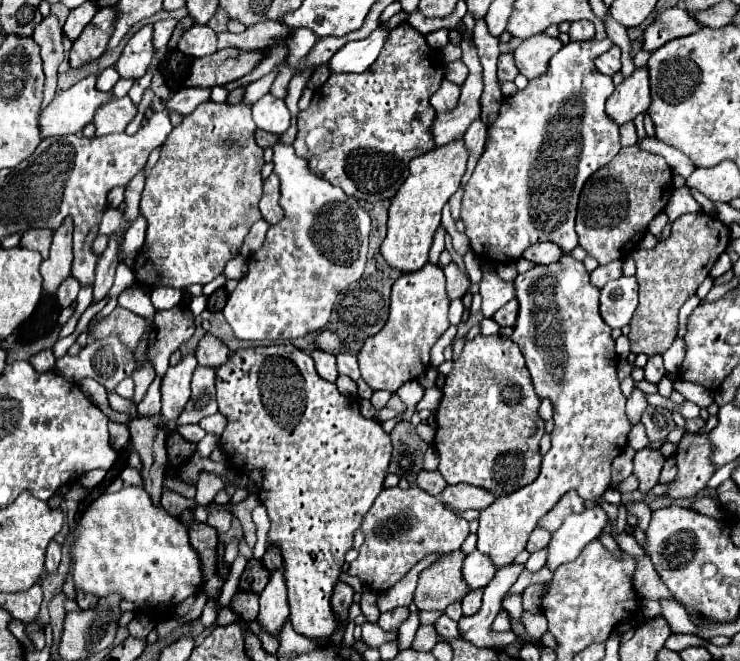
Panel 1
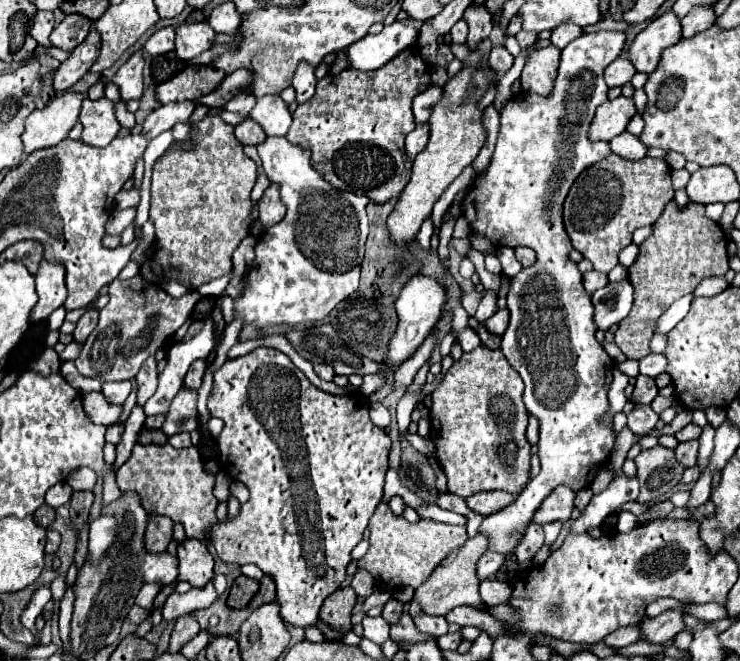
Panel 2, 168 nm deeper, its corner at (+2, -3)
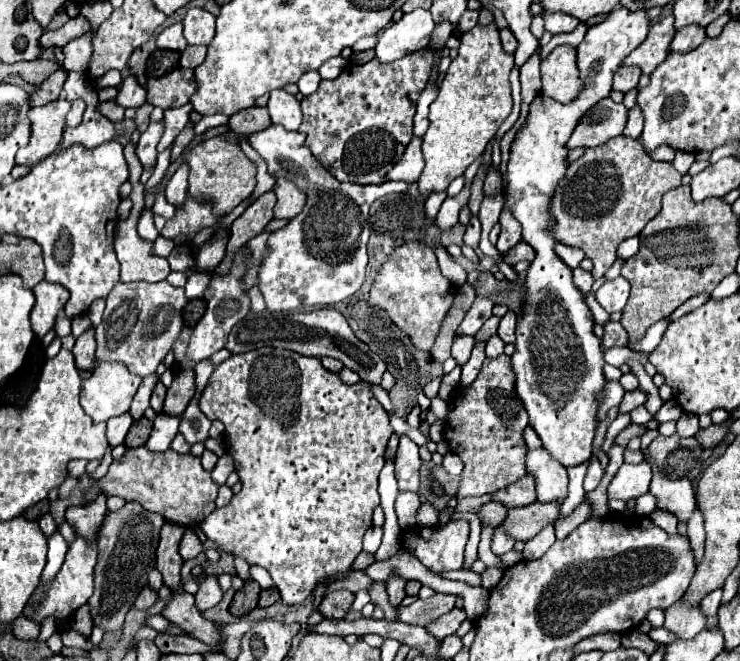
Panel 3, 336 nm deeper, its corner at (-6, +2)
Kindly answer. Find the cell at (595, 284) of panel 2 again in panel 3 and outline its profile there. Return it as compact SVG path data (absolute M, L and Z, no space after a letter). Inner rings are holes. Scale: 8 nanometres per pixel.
M574 268L574 270L572 270L572 282L574 282L574 286L576 286L580 292L590 292L590 288L592 288L592 284L594 284L594 278L592 278L590 272L586 272L586 270L582 270L582 268Z

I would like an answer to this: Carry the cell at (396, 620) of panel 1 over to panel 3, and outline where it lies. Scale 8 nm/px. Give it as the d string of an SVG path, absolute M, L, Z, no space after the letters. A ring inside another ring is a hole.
M394 574L394 576L390 576L384 584L386 584L386 592L388 592L388 596L390 596L390 604L392 604L392 606L398 606L398 604L404 600L404 596L406 596L406 592L404 592L406 580L400 578L398 574Z

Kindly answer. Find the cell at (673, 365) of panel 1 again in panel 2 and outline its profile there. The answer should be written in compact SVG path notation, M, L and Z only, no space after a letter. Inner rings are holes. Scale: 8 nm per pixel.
M652 353L648 357L644 357L640 361L640 373L648 375L648 377L658 377L660 373L664 373L668 367L668 359L666 355L660 355L660 353Z

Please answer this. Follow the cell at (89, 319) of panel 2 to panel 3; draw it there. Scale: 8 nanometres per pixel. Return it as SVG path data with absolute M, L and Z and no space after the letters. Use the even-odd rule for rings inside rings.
M94 328L84 332L78 340L76 346L72 348L74 362L78 370L92 370L96 364L96 338L94 338Z

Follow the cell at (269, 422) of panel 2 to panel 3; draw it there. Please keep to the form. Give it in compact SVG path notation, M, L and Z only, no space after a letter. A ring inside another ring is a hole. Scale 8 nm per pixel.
M260 348L260 350L244 352L244 354L232 354L228 360L220 362L210 376L208 386L204 388L204 392L198 400L198 406L206 414L208 420L220 420L226 426L226 436L224 436L226 452L234 458L236 474L242 482L242 490L238 494L234 494L232 502L226 508L216 508L200 524L206 538L214 540L228 554L240 556L248 564L258 564L258 566L266 568L270 572L276 588L280 590L284 604L302 604L314 592L316 584L330 574L338 574L340 578L346 576L350 572L354 558L362 552L362 536L372 526L372 510L380 504L378 474L384 466L384 450L392 436L390 418L388 418L386 410L382 408L382 404L372 394L370 384L360 380L358 384L348 386L340 380L338 374L324 370L320 360L316 360L312 356L300 356L300 354L284 350L284 348Z

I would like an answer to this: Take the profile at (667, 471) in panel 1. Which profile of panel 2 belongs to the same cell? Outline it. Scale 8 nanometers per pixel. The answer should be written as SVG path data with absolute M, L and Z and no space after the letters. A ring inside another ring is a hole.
M686 441L678 443L676 447L676 461L684 467L692 467L698 457L698 441Z

